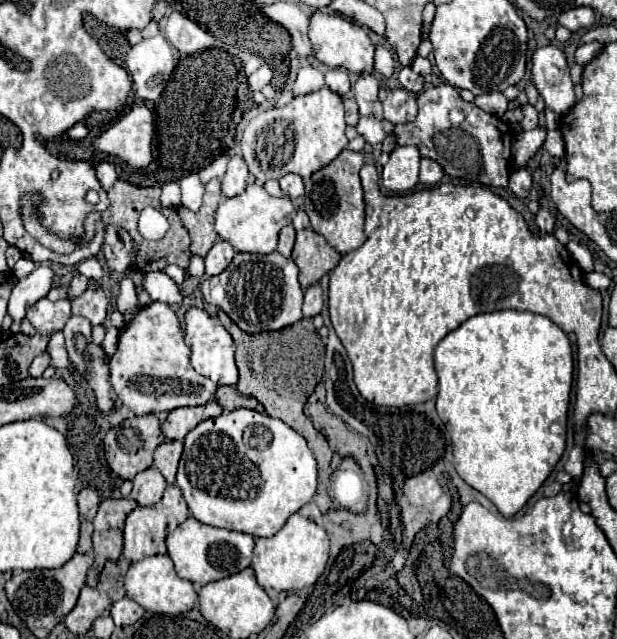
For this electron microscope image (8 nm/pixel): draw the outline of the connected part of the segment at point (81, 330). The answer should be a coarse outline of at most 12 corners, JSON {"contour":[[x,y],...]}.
{"contour":[[73,315],[63,333],[69,359],[97,409],[115,409],[109,363],[91,323]]}

